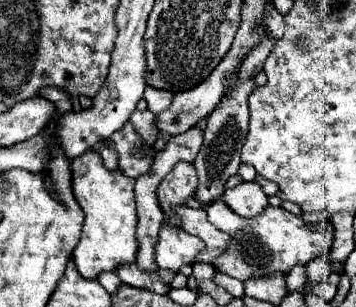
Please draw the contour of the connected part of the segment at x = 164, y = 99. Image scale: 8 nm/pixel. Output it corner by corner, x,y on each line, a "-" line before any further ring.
147,86
147,88
145,88
145,96
143,96
143,98
147,100
149,110
157,114
157,112
163,112
163,110
171,104
173,94
171,94
169,90
159,90
159,88
151,88
151,86

